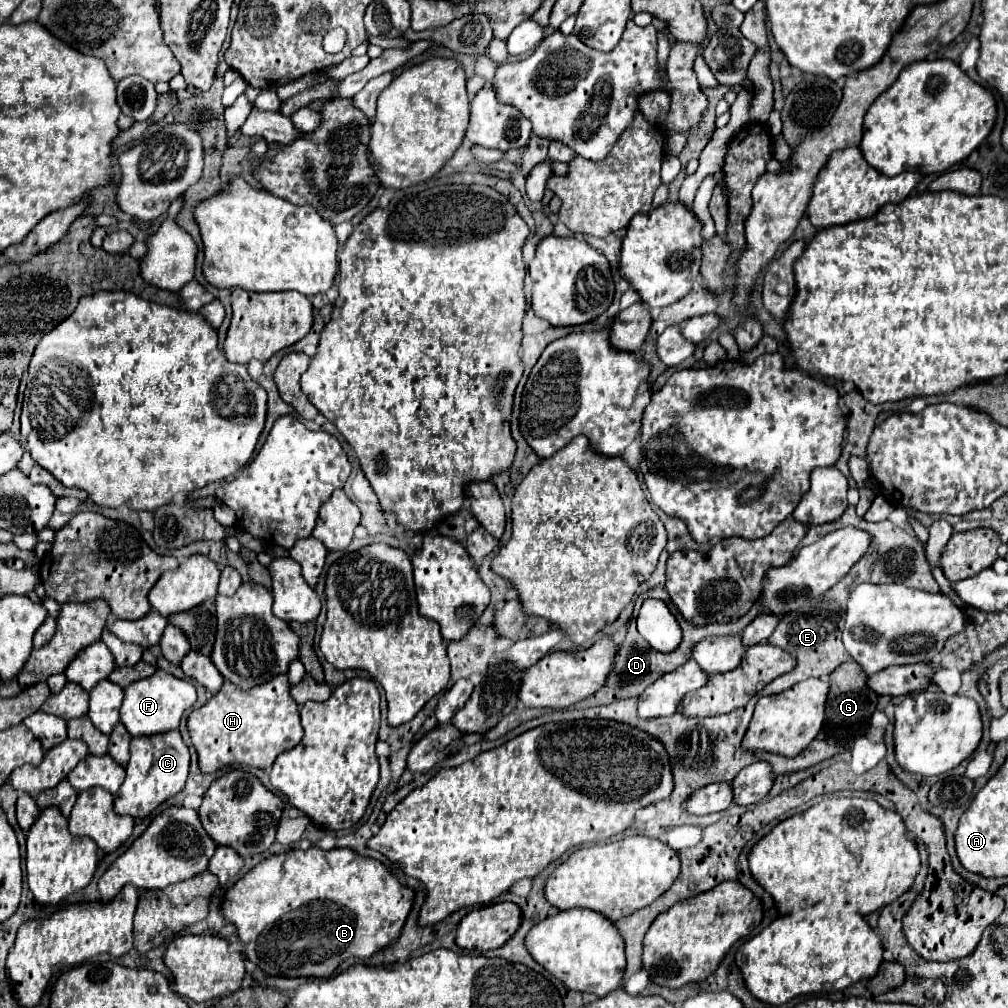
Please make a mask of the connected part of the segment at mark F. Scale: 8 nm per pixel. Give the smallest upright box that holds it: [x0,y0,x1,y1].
[120,669,196,735]

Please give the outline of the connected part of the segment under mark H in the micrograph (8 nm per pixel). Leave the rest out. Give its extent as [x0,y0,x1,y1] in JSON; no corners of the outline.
[186,675,302,773]

